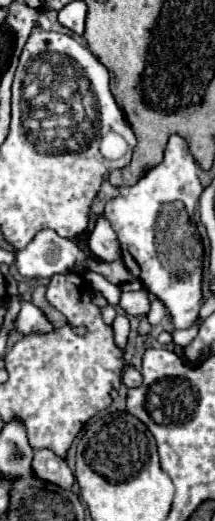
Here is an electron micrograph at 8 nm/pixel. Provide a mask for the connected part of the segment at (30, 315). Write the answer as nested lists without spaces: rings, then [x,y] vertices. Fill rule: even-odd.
[[[21,302],[21,312],[17,316],[17,332],[29,334],[33,330],[53,330],[51,322],[45,318],[45,314],[31,302]]]

